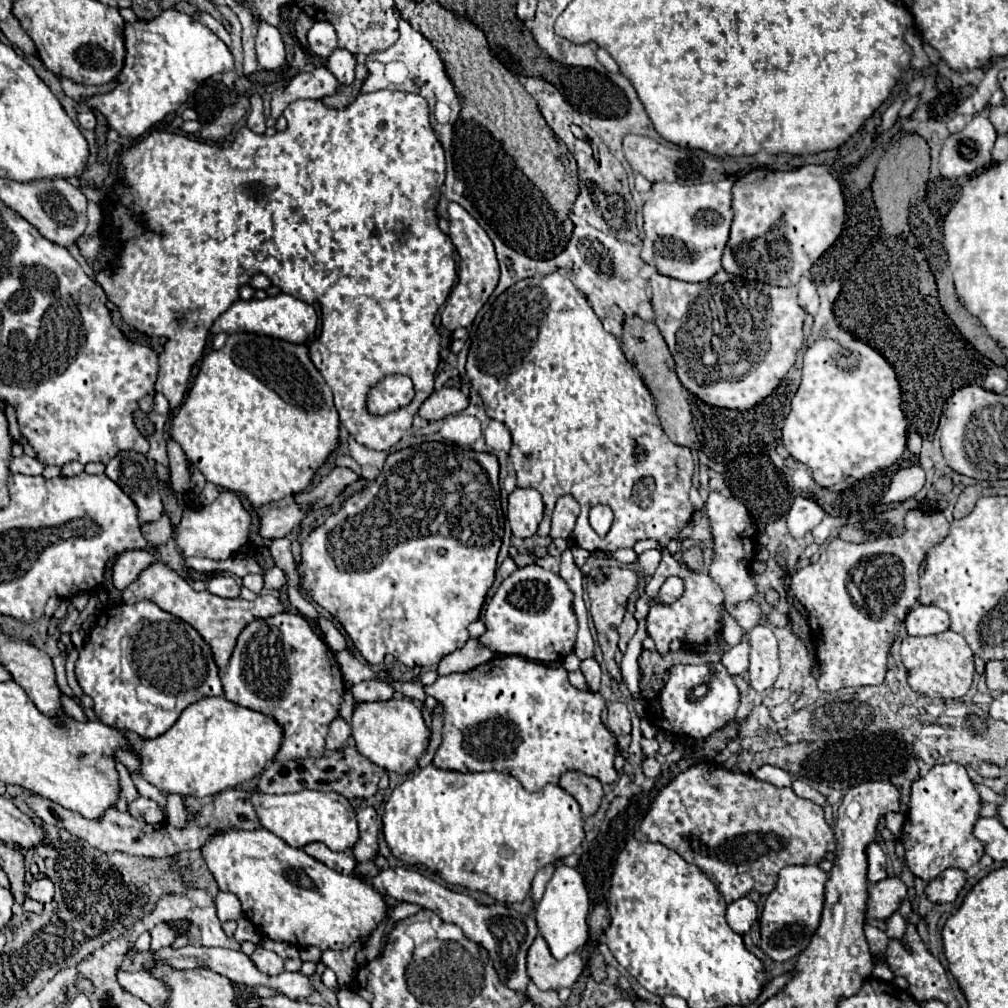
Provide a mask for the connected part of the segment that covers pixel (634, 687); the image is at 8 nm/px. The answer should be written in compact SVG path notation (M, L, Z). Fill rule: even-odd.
M642 620L638 624L638 632L632 636L632 640L628 642L628 648L624 652L624 658L622 658L622 664L620 664L620 670L622 670L622 678L632 694L634 700L640 698L640 666L638 666L638 656L642 652L642 640L646 638L646 622Z

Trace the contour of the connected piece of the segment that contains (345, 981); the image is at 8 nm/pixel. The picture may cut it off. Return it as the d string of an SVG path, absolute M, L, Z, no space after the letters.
M356 940L346 950L324 950L322 952L322 962L336 972L340 986L348 986L350 980L354 978L354 970L356 970L354 956L358 950L360 950L360 940Z

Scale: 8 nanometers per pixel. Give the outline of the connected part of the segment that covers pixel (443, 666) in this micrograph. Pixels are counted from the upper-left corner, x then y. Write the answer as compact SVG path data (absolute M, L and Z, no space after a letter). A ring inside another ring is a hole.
M470 638L462 648L446 654L440 660L436 672L440 676L452 674L452 672L468 672L480 664L486 664L492 658L494 658L494 654L486 646L482 646L482 644L478 644L478 640Z

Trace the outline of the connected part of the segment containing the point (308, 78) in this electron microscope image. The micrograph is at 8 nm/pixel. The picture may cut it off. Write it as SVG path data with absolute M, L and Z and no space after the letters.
M316 68L314 72L300 72L296 74L290 84L284 88L282 94L272 98L272 112L268 124L274 126L276 120L282 116L286 106L294 100L320 100L324 96L332 96L338 90L338 80L330 74L328 68Z

